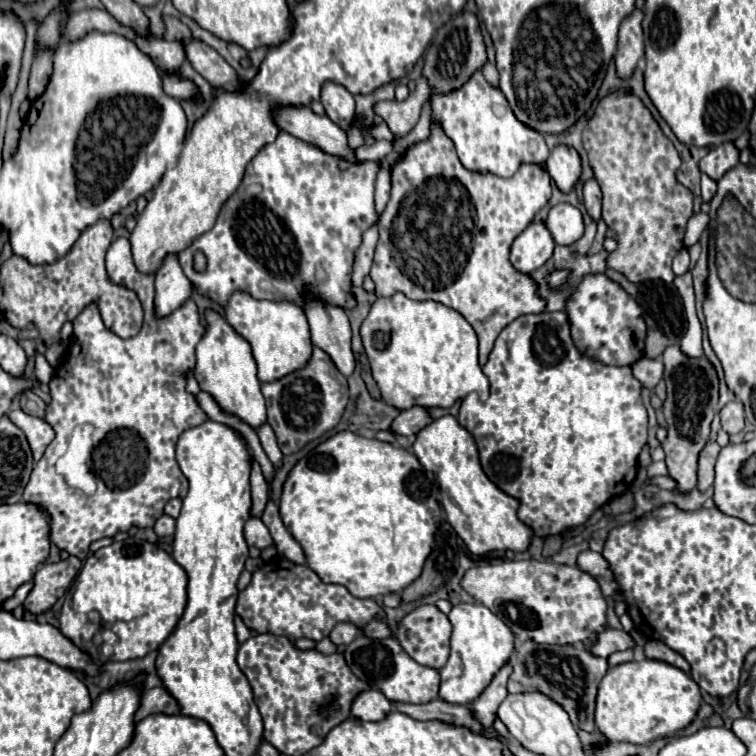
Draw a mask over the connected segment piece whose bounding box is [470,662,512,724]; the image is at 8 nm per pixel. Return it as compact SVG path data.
M506 662L498 672L496 676L492 678L492 682L488 684L488 688L478 696L476 702L470 704L470 708L474 710L476 718L482 722L482 724L492 724L494 718L496 718L496 708L500 706L500 702L508 696L506 692L506 682L508 682L508 676L512 674L512 664Z

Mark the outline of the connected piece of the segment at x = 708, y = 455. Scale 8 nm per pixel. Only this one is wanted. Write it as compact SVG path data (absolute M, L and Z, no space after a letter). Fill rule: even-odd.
M708 442L698 460L698 488L704 492L714 484L714 464L720 454L718 442Z

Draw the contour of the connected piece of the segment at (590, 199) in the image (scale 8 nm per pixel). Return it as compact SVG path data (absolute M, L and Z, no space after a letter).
M594 178L586 180L584 182L584 206L586 206L586 212L594 218L594 220L600 220L600 212L602 212L602 192L600 192L600 186Z

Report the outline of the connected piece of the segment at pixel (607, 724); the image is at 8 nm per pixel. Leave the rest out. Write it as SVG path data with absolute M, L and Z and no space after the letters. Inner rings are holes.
M632 660L612 666L600 680L596 698L596 726L610 742L648 744L656 738L686 728L698 708L702 696L698 684L680 668L662 660Z

